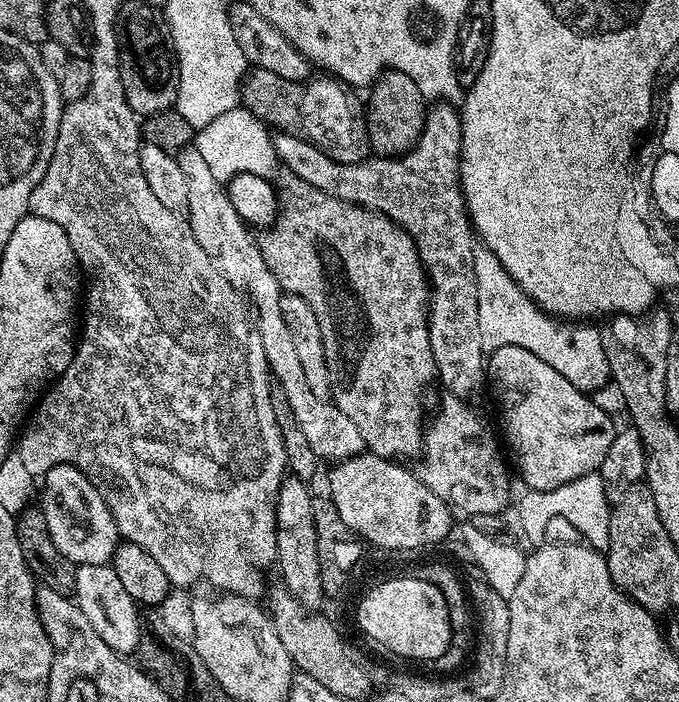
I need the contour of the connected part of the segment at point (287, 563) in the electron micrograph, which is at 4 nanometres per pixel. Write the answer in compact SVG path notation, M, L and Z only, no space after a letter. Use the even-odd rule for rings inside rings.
M288 474L276 493L276 564L284 575L282 584L289 594L304 608L316 610L326 597L318 562L318 534L314 530L314 496L308 493L308 488L305 481Z

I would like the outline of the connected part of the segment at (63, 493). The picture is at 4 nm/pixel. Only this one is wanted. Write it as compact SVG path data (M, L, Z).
M63 464L51 468L43 476L42 484L44 489L39 489L38 507L44 513L50 538L54 538L54 546L58 546L64 557L77 566L109 563L122 537L102 494L98 494L90 478L86 478L82 470Z

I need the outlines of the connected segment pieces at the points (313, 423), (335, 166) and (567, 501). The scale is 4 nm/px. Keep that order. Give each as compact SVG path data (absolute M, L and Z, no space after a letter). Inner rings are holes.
M195 146L181 150L176 156L178 166L182 166L182 175L186 178L188 211L186 219L194 238L198 238L198 246L206 250L206 254L218 266L220 273L234 286L234 290L244 297L250 305L254 317L256 333L262 338L262 350L266 350L266 362L275 387L286 393L286 402L290 402L290 411L294 413L294 422L302 434L310 442L310 450L321 461L339 462L349 460L365 451L362 434L358 434L358 426L338 410L331 399L317 398L310 390L306 373L302 370L302 361L298 359L298 350L294 350L294 334L290 334L290 326L282 318L282 289L278 278L266 266L266 258L262 254L257 237L252 237L253 229L239 216L228 197L226 184L214 178L209 165L201 157Z
M436 102L433 105L433 108L431 105L427 109L424 129L418 142L399 158L376 156L360 164L339 164L331 160L321 148L315 148L310 142L299 140L285 132L273 135L272 144L277 161L287 171L302 178L302 182L310 182L310 186L322 190L327 196L361 204L363 208L372 208L375 212L389 216L410 234L416 243L420 262L428 273L430 350L434 354L439 383L444 383L451 395L468 398L471 392L478 391L486 384L486 353L482 346L482 334L478 334L478 282L474 282L472 257L474 229L464 207L464 193L460 191L460 116L451 103Z
M599 474L578 477L569 484L558 486L545 492L525 491L520 500L520 528L532 542L545 539L551 522L555 516L561 516L566 523L594 548L607 549L610 542L610 505L604 493L604 483Z

